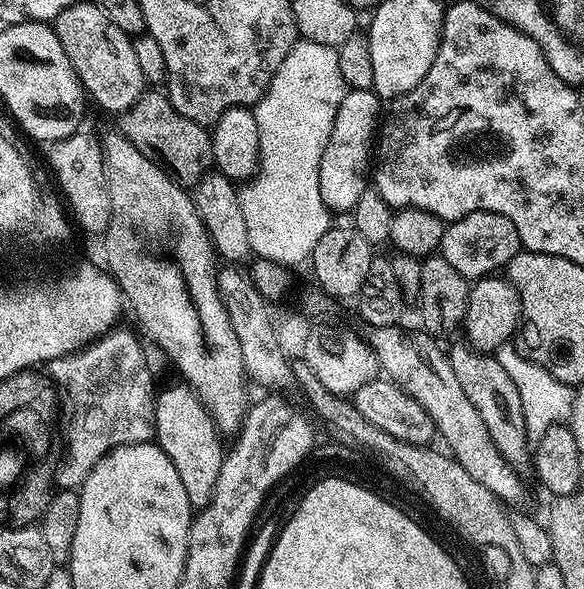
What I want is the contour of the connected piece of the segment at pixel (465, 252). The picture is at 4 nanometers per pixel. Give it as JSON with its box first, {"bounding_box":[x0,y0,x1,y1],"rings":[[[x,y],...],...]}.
{"bounding_box":[439,209,522,279],"rings":[[[476,209],[463,219],[446,224],[439,256],[447,259],[447,263],[451,263],[451,267],[459,271],[459,275],[470,279],[480,279],[504,270],[509,260],[516,253],[522,252],[522,249],[519,231],[515,231],[515,223],[511,223],[507,215]]]}

